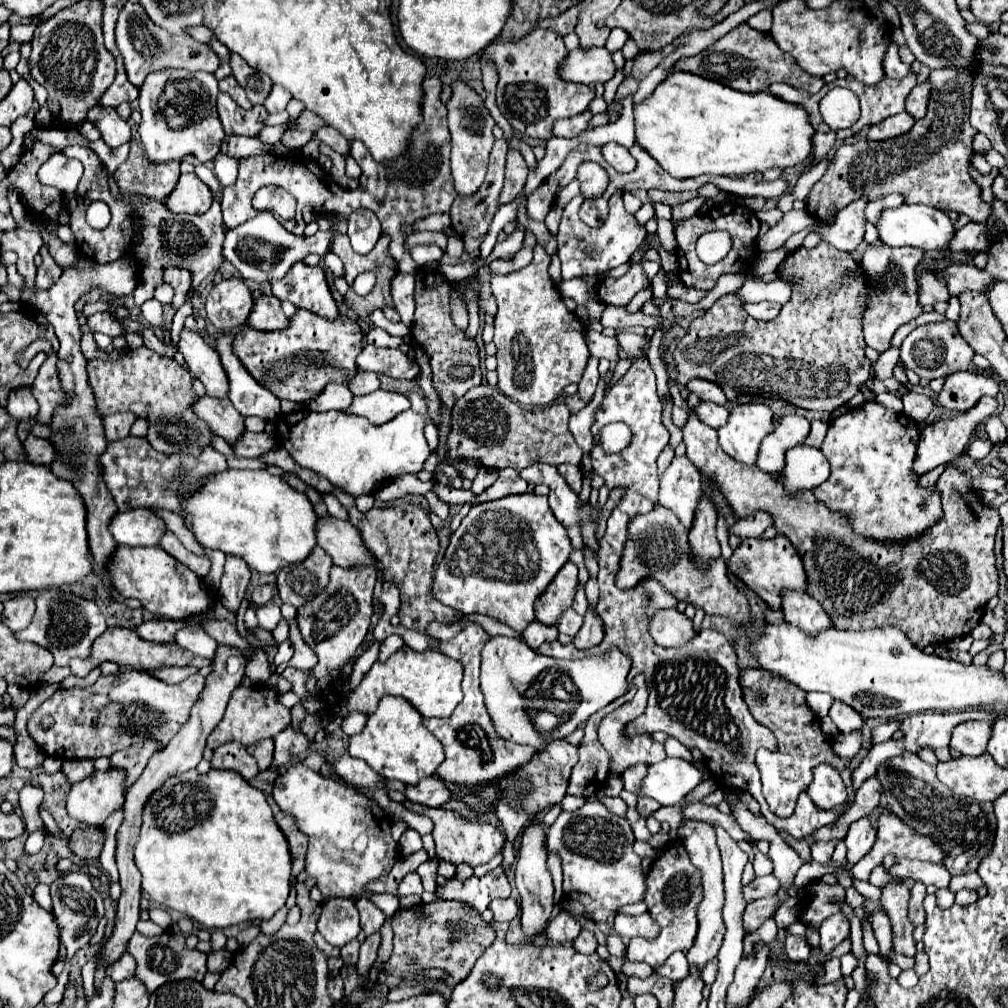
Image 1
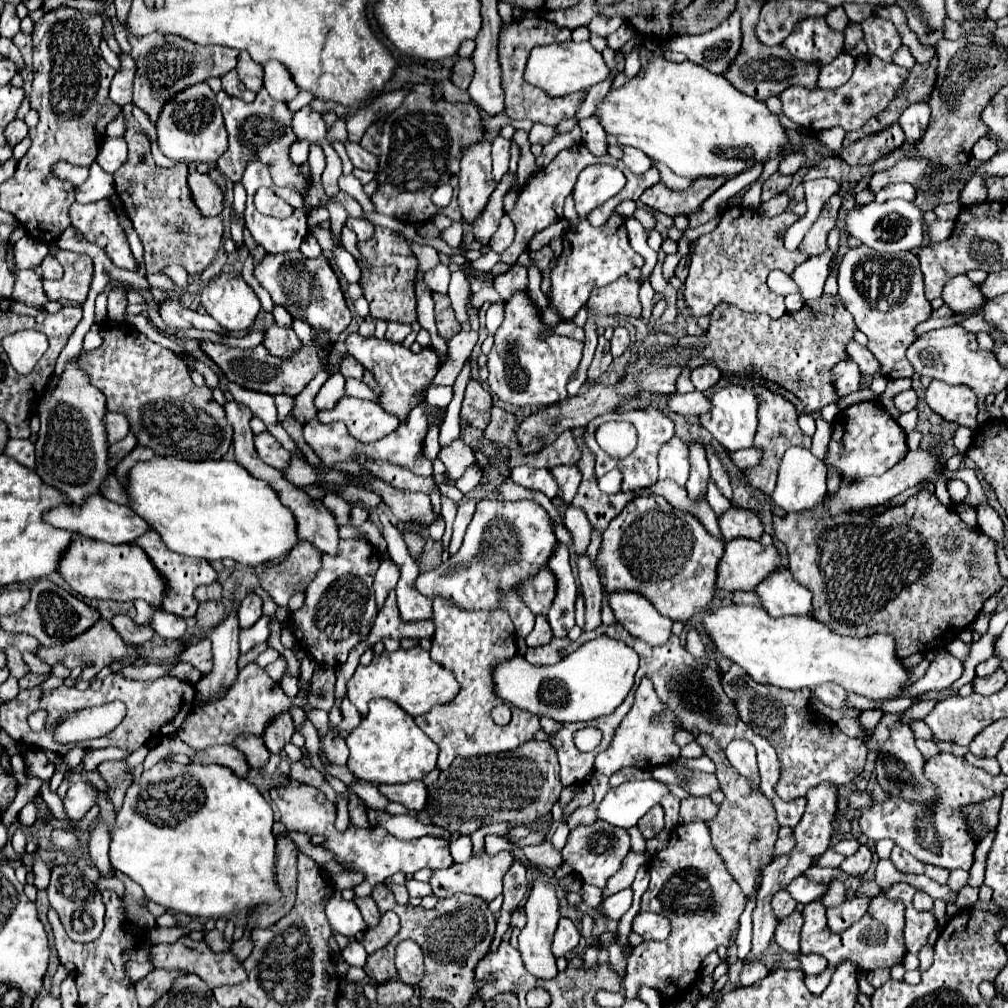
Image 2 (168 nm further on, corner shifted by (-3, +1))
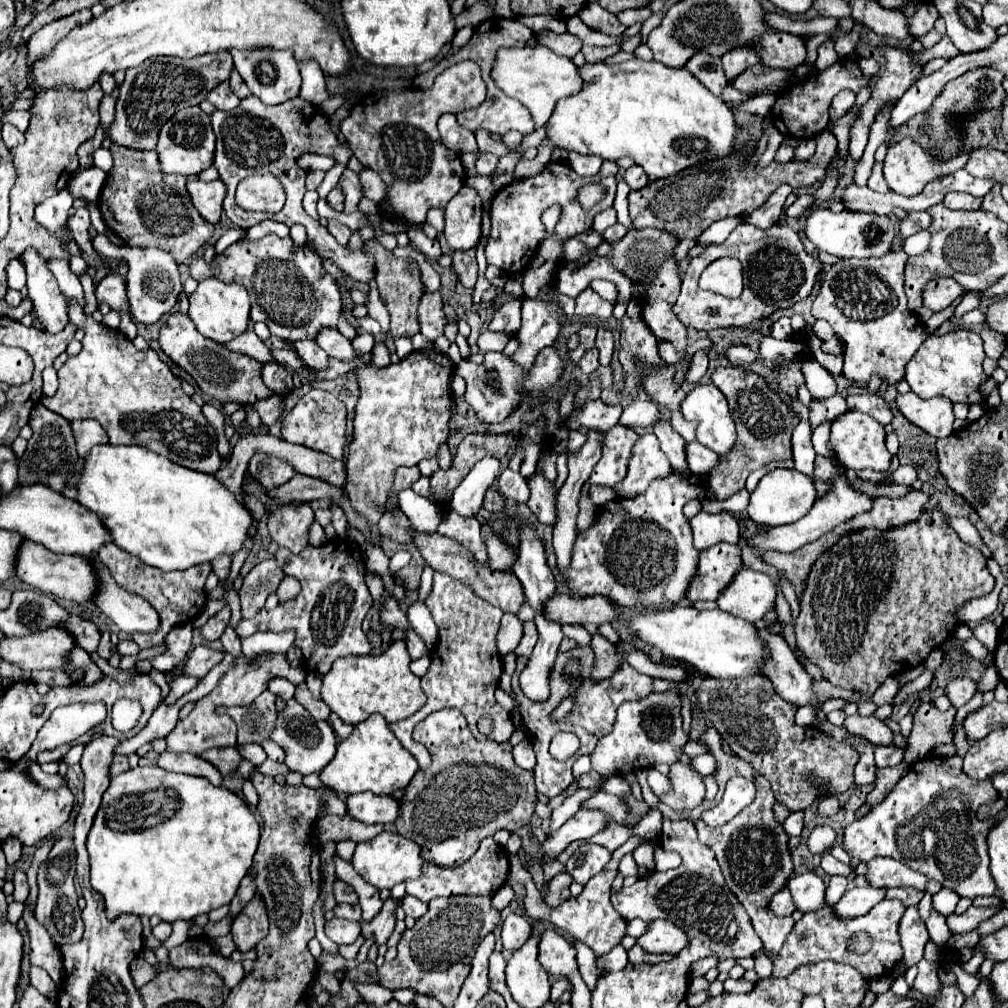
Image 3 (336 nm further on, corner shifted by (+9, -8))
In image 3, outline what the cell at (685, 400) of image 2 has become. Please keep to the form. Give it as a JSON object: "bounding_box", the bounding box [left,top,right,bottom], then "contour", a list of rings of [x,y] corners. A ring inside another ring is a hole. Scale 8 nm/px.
{"bounding_box":[620,398,664,428],"contour":[[[640,398],[626,404],[620,416],[620,424],[630,426],[630,428],[650,428],[658,424],[660,420],[664,420],[664,412],[656,406],[656,402],[648,398]]]}

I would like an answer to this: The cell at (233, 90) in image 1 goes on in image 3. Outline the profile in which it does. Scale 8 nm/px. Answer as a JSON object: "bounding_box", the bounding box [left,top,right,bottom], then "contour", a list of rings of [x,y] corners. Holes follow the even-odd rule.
{"bounding_box":[208,82,240,110],"contour":[[[220,82],[216,88],[210,90],[208,100],[218,108],[218,110],[232,110],[240,104],[240,98],[230,90],[228,82]]]}

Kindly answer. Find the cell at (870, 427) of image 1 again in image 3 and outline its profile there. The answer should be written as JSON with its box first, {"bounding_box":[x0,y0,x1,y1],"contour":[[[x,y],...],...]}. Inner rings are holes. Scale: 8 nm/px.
{"bounding_box":[830,410,892,472],"contour":[[[848,410],[842,416],[838,416],[832,422],[832,434],[830,434],[830,446],[834,450],[834,460],[844,470],[864,470],[870,468],[874,472],[884,472],[890,466],[892,454],[884,446],[884,426],[878,424],[872,416],[866,416],[864,412]]]}

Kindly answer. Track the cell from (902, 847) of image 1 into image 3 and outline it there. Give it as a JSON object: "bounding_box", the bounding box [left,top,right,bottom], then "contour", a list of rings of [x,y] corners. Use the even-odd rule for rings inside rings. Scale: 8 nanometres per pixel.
{"bounding_box":[844,758,998,898],"contour":[[[924,758],[908,768],[882,804],[846,826],[844,850],[862,862],[876,856],[900,860],[964,898],[994,896],[998,888],[990,876],[986,846],[994,818],[978,820],[976,810],[996,798],[992,780],[978,782],[962,772],[962,758]]]}

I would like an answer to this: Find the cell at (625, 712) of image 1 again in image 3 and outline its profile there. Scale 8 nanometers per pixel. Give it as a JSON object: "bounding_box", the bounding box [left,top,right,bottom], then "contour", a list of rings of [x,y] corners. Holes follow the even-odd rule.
{"bounding_box":[592,694,688,776],"contour":[[[650,694],[638,702],[622,702],[614,722],[614,730],[598,742],[592,752],[592,768],[600,776],[638,774],[656,764],[674,764],[682,754],[688,736],[682,732],[682,698],[680,694]]]}

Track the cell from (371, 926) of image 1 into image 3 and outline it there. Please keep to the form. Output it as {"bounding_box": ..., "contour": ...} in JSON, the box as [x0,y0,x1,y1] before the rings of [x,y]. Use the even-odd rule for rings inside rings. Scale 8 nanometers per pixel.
{"bounding_box":[334,904,362,922],"contour":[[[336,904],[334,914],[338,918],[346,918],[346,920],[354,920],[354,922],[360,922],[360,918],[362,918],[360,906],[354,906],[354,904]]]}

